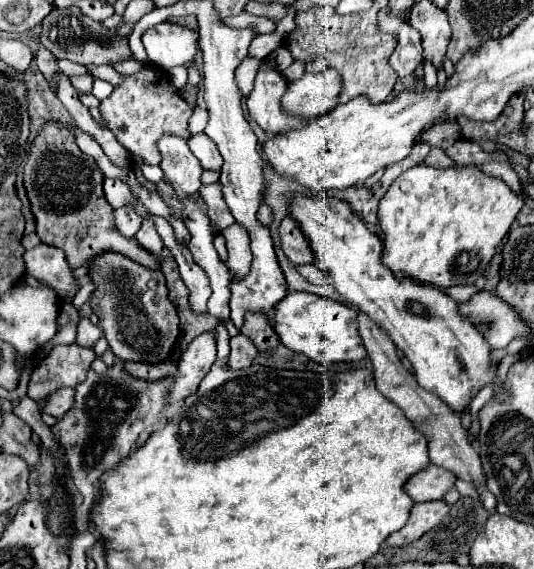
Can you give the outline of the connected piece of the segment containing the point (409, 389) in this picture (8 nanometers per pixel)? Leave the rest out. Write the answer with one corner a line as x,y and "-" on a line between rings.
359,312
357,314
357,324
359,324
359,336
363,340
363,346
365,346
369,358
373,362
373,374
375,374
377,390
387,400
391,400
395,406
399,406
405,412
405,416
413,422
413,426
419,432
423,432
423,436
429,440
429,460
431,460
431,464
437,464
445,470
451,470
457,478
461,478
465,482
473,482
473,484
485,482
485,474
481,470
479,454
473,448
473,444
469,442
459,414
453,412
437,394
431,394
431,392
423,390
417,384
415,376
409,374
401,366
401,362
397,358
395,344
389,342
387,332
375,320
371,320
367,314

